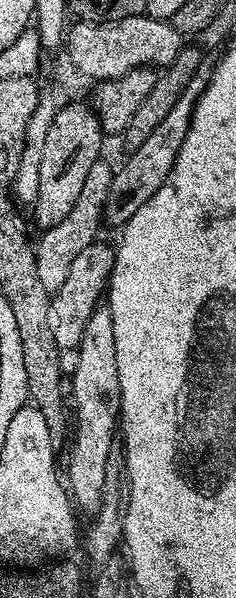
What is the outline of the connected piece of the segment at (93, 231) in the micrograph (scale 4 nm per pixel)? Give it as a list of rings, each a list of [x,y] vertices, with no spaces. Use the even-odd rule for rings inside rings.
[[[105,162],[91,166],[87,174],[87,182],[83,182],[83,190],[79,198],[75,198],[75,206],[71,208],[71,214],[67,214],[63,222],[46,228],[40,233],[41,241],[37,240],[35,244],[39,279],[50,294],[55,294],[63,286],[63,278],[67,278],[65,270],[57,270],[57,266],[65,268],[67,260],[73,254],[79,254],[79,250],[87,250],[87,246],[91,246],[98,239],[97,231],[103,228],[105,204],[109,201],[113,173],[114,169],[108,168]]]

